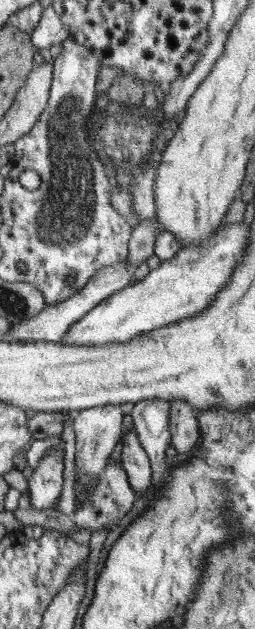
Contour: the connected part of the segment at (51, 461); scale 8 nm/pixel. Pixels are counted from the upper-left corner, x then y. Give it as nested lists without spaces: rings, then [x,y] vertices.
[[[58,442],[34,469],[29,479],[29,497],[32,508],[42,510],[53,507],[62,491],[65,446]]]

